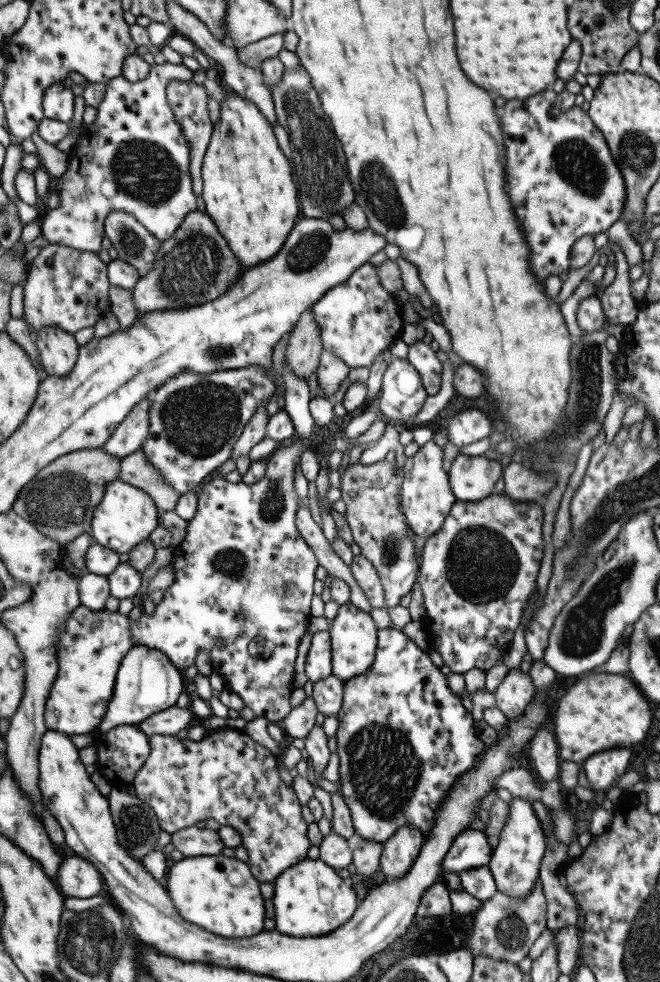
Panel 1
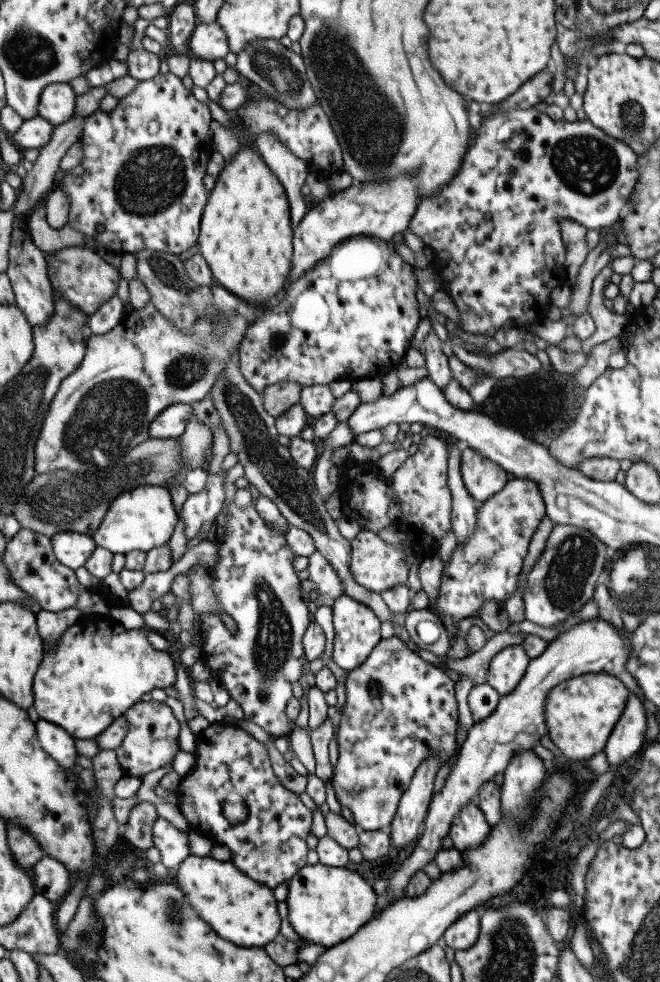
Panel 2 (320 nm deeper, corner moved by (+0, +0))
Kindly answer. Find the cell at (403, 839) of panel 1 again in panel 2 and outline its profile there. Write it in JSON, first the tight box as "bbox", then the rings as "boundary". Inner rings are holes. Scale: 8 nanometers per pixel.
{"bbox":[389,752,439,847],"boundary":[[[429,752],[429,756],[425,756],[425,760],[417,766],[409,786],[399,797],[395,815],[389,826],[391,847],[401,847],[419,834],[421,824],[427,817],[438,770],[439,752]]]}

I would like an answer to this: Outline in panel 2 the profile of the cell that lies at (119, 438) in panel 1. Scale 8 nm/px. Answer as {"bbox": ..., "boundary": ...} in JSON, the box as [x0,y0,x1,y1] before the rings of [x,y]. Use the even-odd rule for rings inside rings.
{"bbox":[148,404,190,437],"boundary":[[[175,404],[164,409],[153,422],[148,423],[148,437],[179,437],[188,423],[190,404]]]}

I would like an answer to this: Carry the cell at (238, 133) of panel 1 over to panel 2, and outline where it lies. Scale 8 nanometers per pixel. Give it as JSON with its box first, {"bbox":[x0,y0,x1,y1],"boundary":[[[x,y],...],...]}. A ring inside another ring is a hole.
{"bbox":[196,146,292,307],"boundary":[[[240,146],[235,156],[225,162],[219,174],[215,176],[215,186],[208,193],[208,199],[206,205],[203,207],[203,212],[199,221],[198,239],[196,242],[199,246],[199,254],[203,257],[203,260],[207,264],[211,275],[213,276],[214,283],[225,288],[225,291],[229,291],[239,297],[241,301],[249,302],[249,305],[257,305],[257,307],[263,307],[267,301],[272,303],[273,297],[277,293],[281,292],[281,288],[285,285],[285,279],[287,279],[287,273],[289,273],[289,267],[291,267],[292,259],[292,228],[290,227],[290,216],[288,211],[288,202],[286,194],[284,193],[281,183],[277,180],[277,177],[267,168],[267,165],[261,160],[261,157],[256,152],[255,147]]]}

